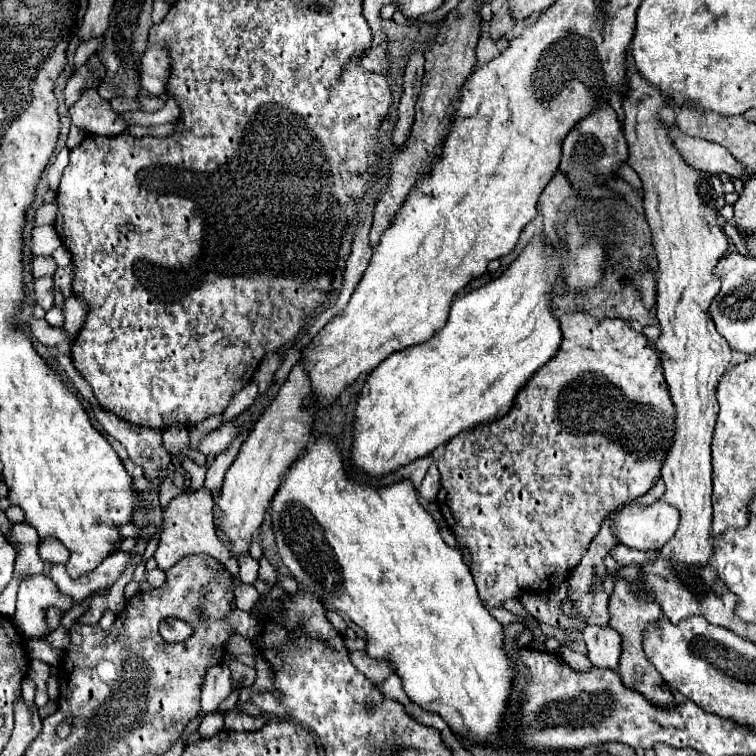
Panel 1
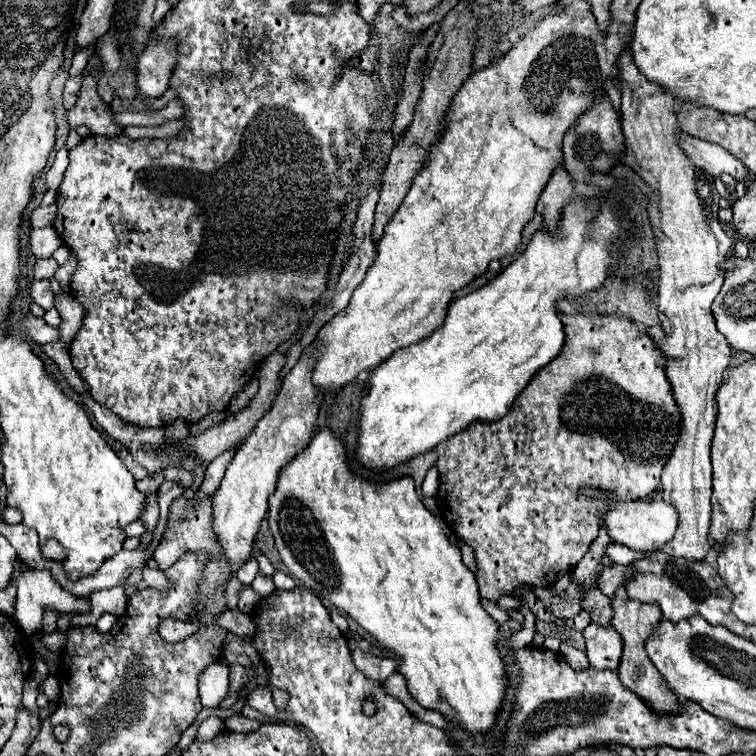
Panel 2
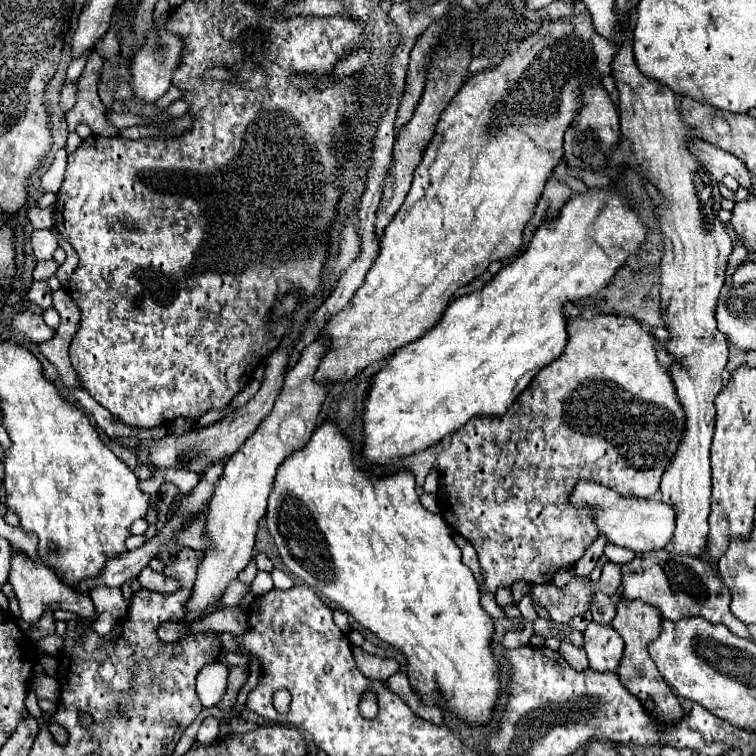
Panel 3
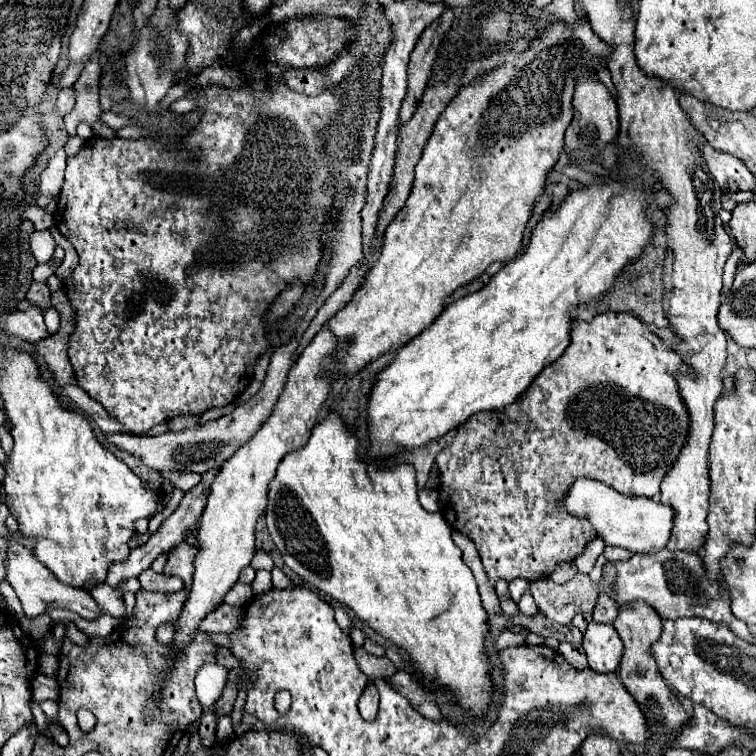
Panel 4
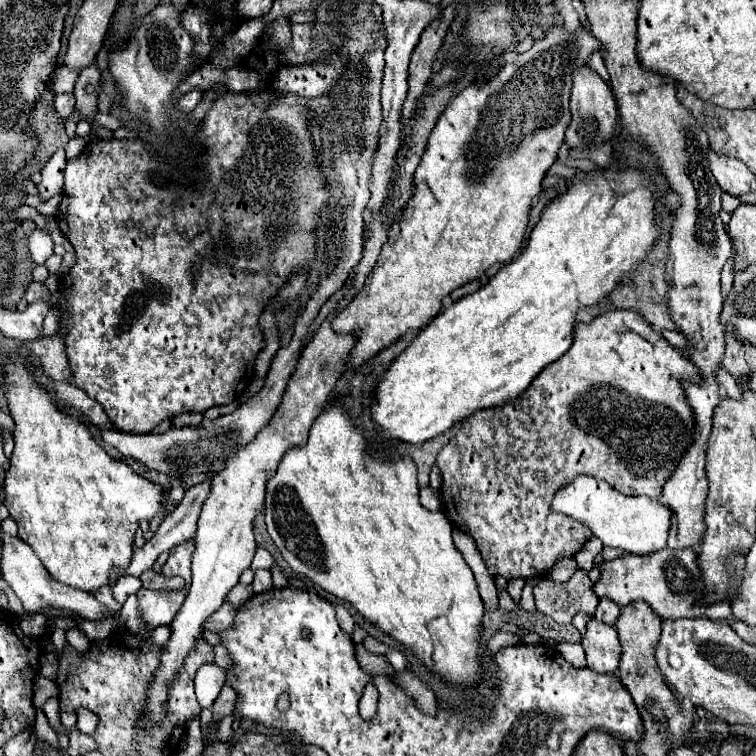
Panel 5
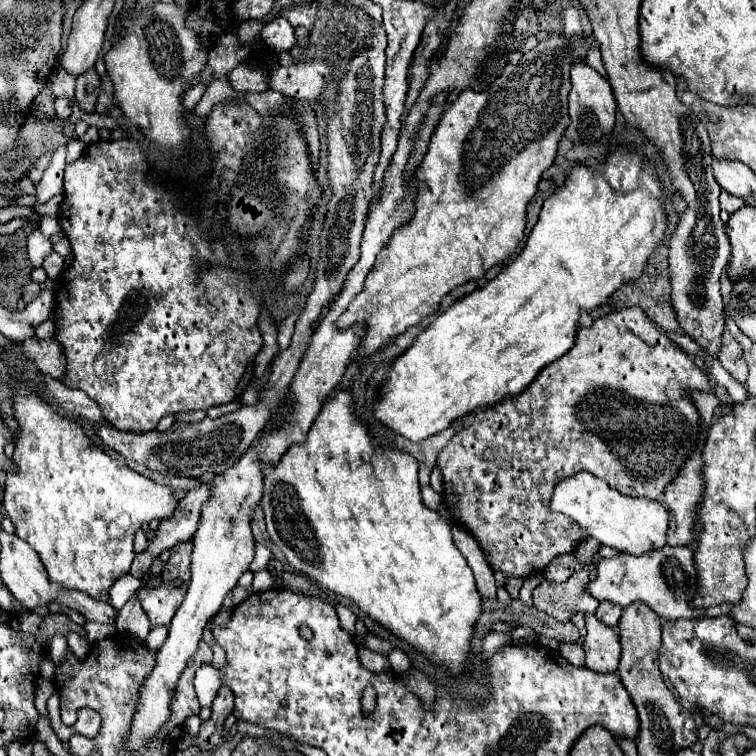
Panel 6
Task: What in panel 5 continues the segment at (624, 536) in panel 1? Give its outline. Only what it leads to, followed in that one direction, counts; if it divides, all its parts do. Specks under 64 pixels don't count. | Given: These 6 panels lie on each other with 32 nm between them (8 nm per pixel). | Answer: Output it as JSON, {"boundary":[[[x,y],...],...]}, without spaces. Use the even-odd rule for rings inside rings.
{"boundary":[[[580,474],[572,482],[558,488],[552,500],[552,510],[562,512],[588,526],[592,534],[602,540],[604,546],[620,548],[628,554],[650,554],[664,548],[672,516],[672,512],[658,500],[646,496],[624,496],[610,488],[604,480],[598,480],[588,474]]]}

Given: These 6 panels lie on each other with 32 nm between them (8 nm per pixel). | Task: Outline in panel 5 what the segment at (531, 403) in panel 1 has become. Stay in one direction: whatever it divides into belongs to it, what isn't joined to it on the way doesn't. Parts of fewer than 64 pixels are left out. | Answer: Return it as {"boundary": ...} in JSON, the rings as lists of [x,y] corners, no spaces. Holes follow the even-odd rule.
{"boundary":[[[614,310],[608,314],[602,314],[592,320],[592,324],[576,324],[574,330],[574,344],[572,348],[558,358],[556,362],[548,364],[536,378],[534,382],[512,402],[490,408],[490,410],[478,410],[470,418],[466,418],[450,438],[450,442],[440,450],[438,454],[438,468],[442,472],[442,490],[440,490],[440,500],[442,500],[442,510],[448,516],[448,520],[462,532],[468,532],[478,550],[482,552],[482,558],[490,570],[492,576],[502,574],[506,580],[510,578],[534,578],[534,576],[546,576],[550,566],[564,558],[564,556],[574,556],[574,552],[580,550],[580,546],[592,536],[590,530],[586,530],[584,524],[578,524],[576,520],[570,520],[570,516],[558,514],[550,510],[550,502],[554,498],[554,492],[570,482],[578,474],[590,474],[594,478],[606,480],[614,490],[626,494],[626,496],[648,496],[648,498],[658,498],[662,494],[662,486],[666,484],[668,476],[676,470],[680,458],[686,454],[686,450],[694,442],[694,412],[688,404],[688,398],[684,396],[682,384],[700,384],[700,370],[678,350],[674,348],[662,332],[656,332],[652,324],[640,316],[636,310]]]}

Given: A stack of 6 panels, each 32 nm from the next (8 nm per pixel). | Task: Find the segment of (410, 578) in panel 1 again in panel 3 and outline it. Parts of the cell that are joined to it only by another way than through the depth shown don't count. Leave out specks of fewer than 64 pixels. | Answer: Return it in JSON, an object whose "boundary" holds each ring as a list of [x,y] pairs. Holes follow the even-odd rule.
{"boundary":[[[324,422],[322,426],[318,426],[310,438],[310,442],[294,452],[292,456],[288,456],[276,474],[270,498],[268,498],[268,512],[266,512],[266,522],[268,522],[268,530],[276,542],[276,548],[282,556],[282,562],[288,566],[288,570],[298,576],[304,584],[312,586],[318,590],[318,594],[324,600],[336,602],[340,604],[338,608],[350,612],[364,628],[368,628],[370,632],[374,632],[378,638],[382,638],[384,642],[388,642],[390,646],[398,648],[404,652],[408,666],[404,666],[402,670],[408,674],[412,688],[416,688],[416,692],[422,696],[424,704],[436,704],[440,708],[452,708],[456,714],[460,714],[466,722],[470,724],[486,724],[490,720],[490,712],[496,704],[500,686],[498,686],[498,664],[490,652],[490,638],[494,632],[492,620],[488,616],[488,612],[482,608],[480,604],[480,592],[478,592],[478,582],[474,580],[472,570],[462,564],[462,556],[460,556],[460,548],[454,544],[452,540],[452,532],[446,526],[444,518],[440,514],[432,514],[428,512],[420,500],[418,494],[414,490],[414,474],[410,468],[398,470],[394,474],[386,474],[386,476],[378,476],[374,474],[370,468],[362,468],[356,466],[354,462],[354,442],[350,438],[346,438],[346,434],[338,428],[338,424],[334,422]]]}

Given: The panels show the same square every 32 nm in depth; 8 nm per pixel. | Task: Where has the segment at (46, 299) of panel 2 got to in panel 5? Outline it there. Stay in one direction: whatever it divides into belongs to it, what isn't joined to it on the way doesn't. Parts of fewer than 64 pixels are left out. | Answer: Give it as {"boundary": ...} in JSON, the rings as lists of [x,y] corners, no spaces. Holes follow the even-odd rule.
{"boundary":[[[32,282],[32,284],[26,288],[24,298],[26,298],[26,302],[36,302],[36,300],[44,298],[46,292],[48,292],[48,290],[46,290],[44,284],[40,284],[40,282]]]}

